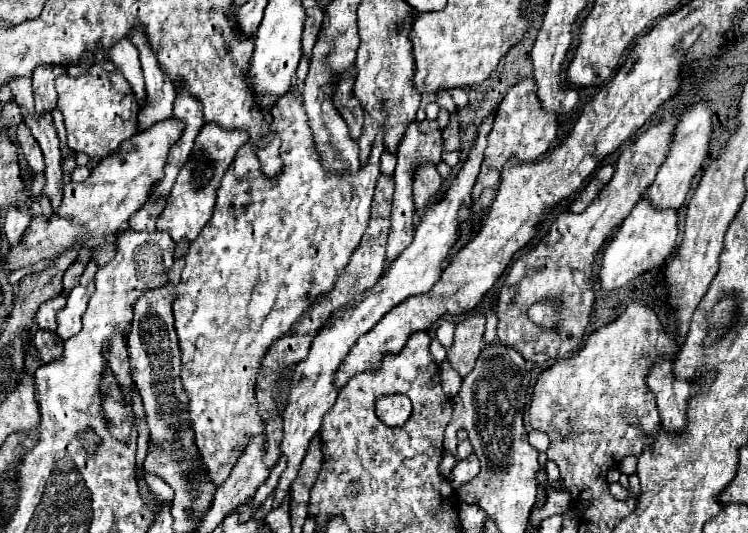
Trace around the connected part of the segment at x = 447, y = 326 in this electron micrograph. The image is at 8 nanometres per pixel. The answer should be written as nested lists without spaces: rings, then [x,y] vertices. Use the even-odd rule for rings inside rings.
[[[443,319],[443,321],[439,323],[435,335],[437,335],[437,339],[441,341],[443,347],[449,347],[449,343],[451,343],[451,335],[453,335],[453,329],[455,329],[455,323],[453,323],[451,319]]]

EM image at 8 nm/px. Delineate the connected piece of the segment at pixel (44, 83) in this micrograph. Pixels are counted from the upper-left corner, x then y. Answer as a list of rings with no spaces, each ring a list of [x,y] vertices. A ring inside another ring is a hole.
[[[39,65],[33,73],[33,93],[37,113],[51,113],[57,109],[57,91],[55,79],[65,73],[63,65]]]

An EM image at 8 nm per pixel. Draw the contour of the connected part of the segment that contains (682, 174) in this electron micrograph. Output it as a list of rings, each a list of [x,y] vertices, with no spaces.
[[[699,101],[697,105],[693,105],[691,109],[687,109],[677,125],[669,155],[665,159],[665,163],[661,165],[653,185],[647,189],[645,197],[653,201],[655,207],[675,207],[679,209],[685,201],[687,201],[687,193],[691,189],[691,181],[697,175],[697,171],[701,169],[707,151],[709,151],[709,139],[713,133],[713,103],[711,101]]]

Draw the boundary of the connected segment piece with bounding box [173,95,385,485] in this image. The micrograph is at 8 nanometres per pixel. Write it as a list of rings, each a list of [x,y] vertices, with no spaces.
[[[279,97],[273,117],[273,131],[281,137],[283,173],[277,179],[263,177],[253,147],[245,143],[239,149],[221,181],[221,187],[217,189],[213,217],[199,237],[191,241],[189,253],[185,255],[187,265],[181,273],[181,283],[175,287],[177,297],[173,301],[173,313],[183,353],[181,379],[189,395],[195,443],[215,485],[221,485],[229,477],[249,439],[265,429],[255,399],[255,383],[265,353],[307,309],[313,307],[319,297],[327,295],[335,287],[339,275],[347,269],[355,249],[359,247],[371,219],[369,213],[375,183],[381,175],[379,159],[385,151],[383,133],[379,133],[365,167],[355,175],[331,175],[319,163],[301,97]]]

